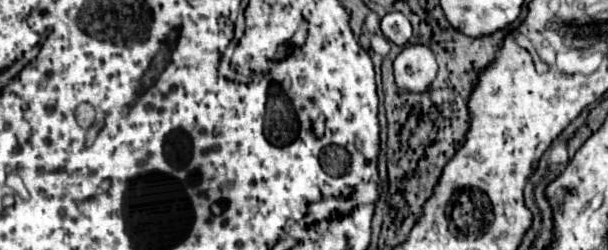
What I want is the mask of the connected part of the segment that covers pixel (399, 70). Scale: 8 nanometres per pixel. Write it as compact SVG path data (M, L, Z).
M410 45L394 59L394 75L400 89L424 91L437 73L436 58L426 45Z

